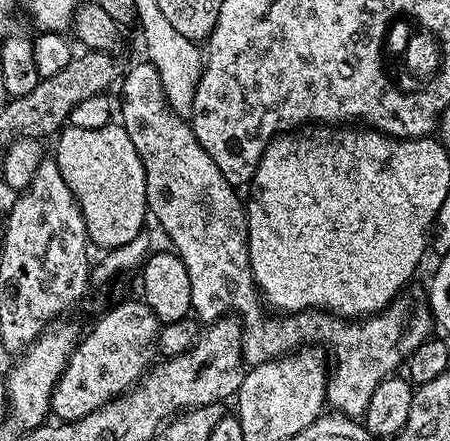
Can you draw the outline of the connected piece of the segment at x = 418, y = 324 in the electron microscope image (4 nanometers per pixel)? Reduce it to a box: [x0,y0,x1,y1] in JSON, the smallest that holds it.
[160,146,433,418]

